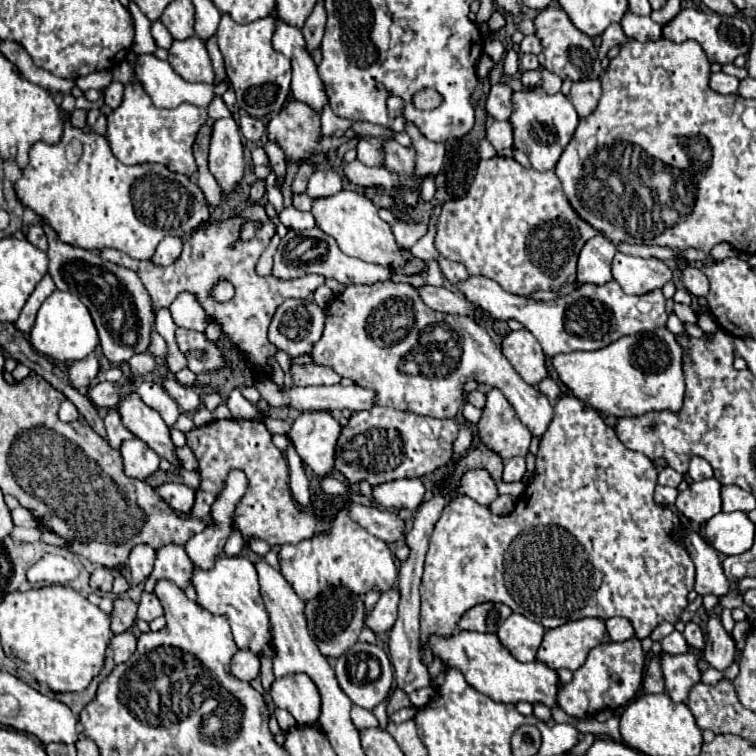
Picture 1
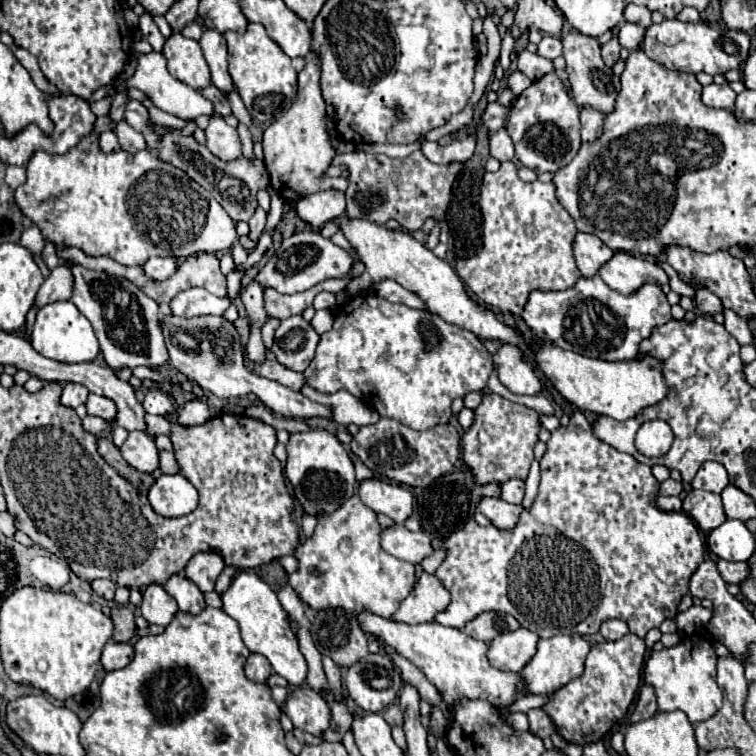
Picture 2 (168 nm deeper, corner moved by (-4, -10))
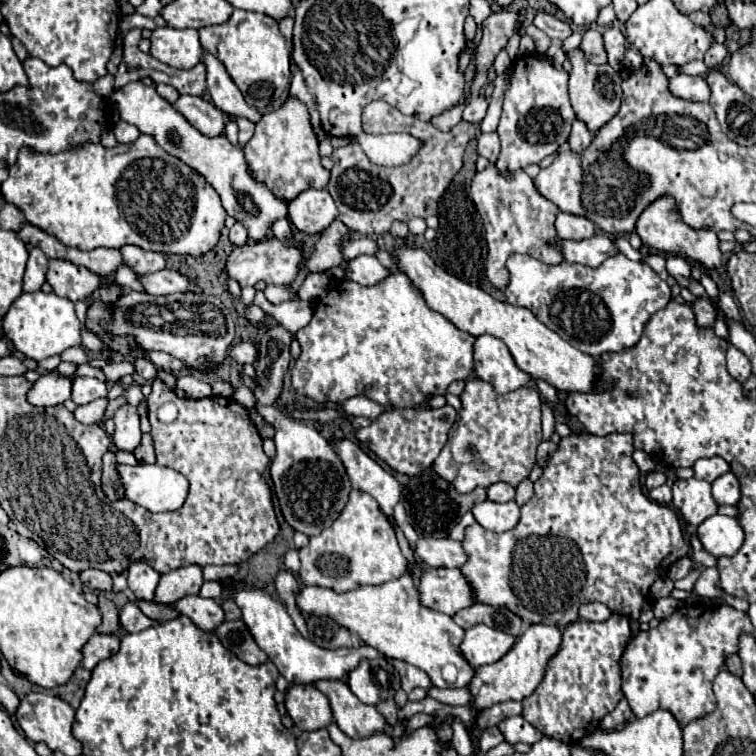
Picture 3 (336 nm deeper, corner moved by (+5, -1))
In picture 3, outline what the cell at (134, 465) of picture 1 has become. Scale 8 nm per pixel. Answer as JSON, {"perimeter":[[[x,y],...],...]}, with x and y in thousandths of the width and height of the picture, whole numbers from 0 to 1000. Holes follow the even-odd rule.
{"perimeter":[[[163,534],[160,540],[155,540],[149,556],[152,556],[152,574],[149,574],[152,590],[157,595],[176,598],[187,585],[181,540],[173,537],[173,534]]]}

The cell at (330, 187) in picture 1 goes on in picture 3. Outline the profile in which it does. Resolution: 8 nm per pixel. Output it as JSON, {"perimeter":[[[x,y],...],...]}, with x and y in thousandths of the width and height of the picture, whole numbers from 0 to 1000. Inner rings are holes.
{"perimeter":[[[409,249],[382,267],[382,291],[401,310],[425,310],[446,288],[446,272],[433,251]]]}

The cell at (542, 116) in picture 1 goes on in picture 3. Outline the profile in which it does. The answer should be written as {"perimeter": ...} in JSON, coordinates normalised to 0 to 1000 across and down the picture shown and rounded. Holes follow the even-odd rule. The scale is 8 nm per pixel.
{"perimeter":[[[716,71],[687,74],[673,98],[673,114],[665,132],[665,151],[657,169],[663,183],[663,204],[655,214],[663,230],[679,235],[679,230],[700,217],[713,217],[721,206],[739,198],[750,188],[761,148],[750,124],[753,98],[737,93]]]}

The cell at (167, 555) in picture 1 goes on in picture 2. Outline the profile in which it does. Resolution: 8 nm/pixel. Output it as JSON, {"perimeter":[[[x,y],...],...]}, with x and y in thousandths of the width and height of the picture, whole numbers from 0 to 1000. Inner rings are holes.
{"perimeter":[[[233,758],[228,761],[220,771],[214,771],[217,782],[233,792],[238,808],[246,808],[246,811],[265,811],[272,798],[270,798],[270,790],[267,790],[267,782],[259,776],[259,771],[254,771],[251,766],[246,766],[243,761]]]}

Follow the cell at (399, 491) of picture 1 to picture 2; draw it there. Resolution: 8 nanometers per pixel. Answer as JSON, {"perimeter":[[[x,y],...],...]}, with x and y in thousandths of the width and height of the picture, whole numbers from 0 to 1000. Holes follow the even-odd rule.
{"perimeter":[[[492,634],[492,636],[476,639],[474,655],[481,663],[481,668],[487,668],[492,676],[508,679],[524,692],[534,692],[548,676],[545,652],[532,647],[529,642]]]}

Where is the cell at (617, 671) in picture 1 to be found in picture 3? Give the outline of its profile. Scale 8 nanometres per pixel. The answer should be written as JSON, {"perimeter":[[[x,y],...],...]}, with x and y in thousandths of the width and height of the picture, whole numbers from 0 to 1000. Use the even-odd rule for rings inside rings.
{"perimeter":[[[808,812],[808,817],[800,823],[776,823],[776,820],[755,823],[742,839],[742,854],[739,854],[737,865],[731,865],[731,870],[726,870],[726,876],[721,881],[721,897],[716,899],[710,913],[700,923],[692,926],[689,947],[702,960],[708,960],[716,971],[721,971],[726,976],[737,976],[747,984],[763,984],[769,976],[784,971],[792,963],[795,950],[800,944],[806,944],[816,934],[816,929],[824,923],[821,894],[819,894],[819,870],[821,870],[824,854],[832,847],[832,841],[835,841],[832,817],[827,817],[821,812]]]}

